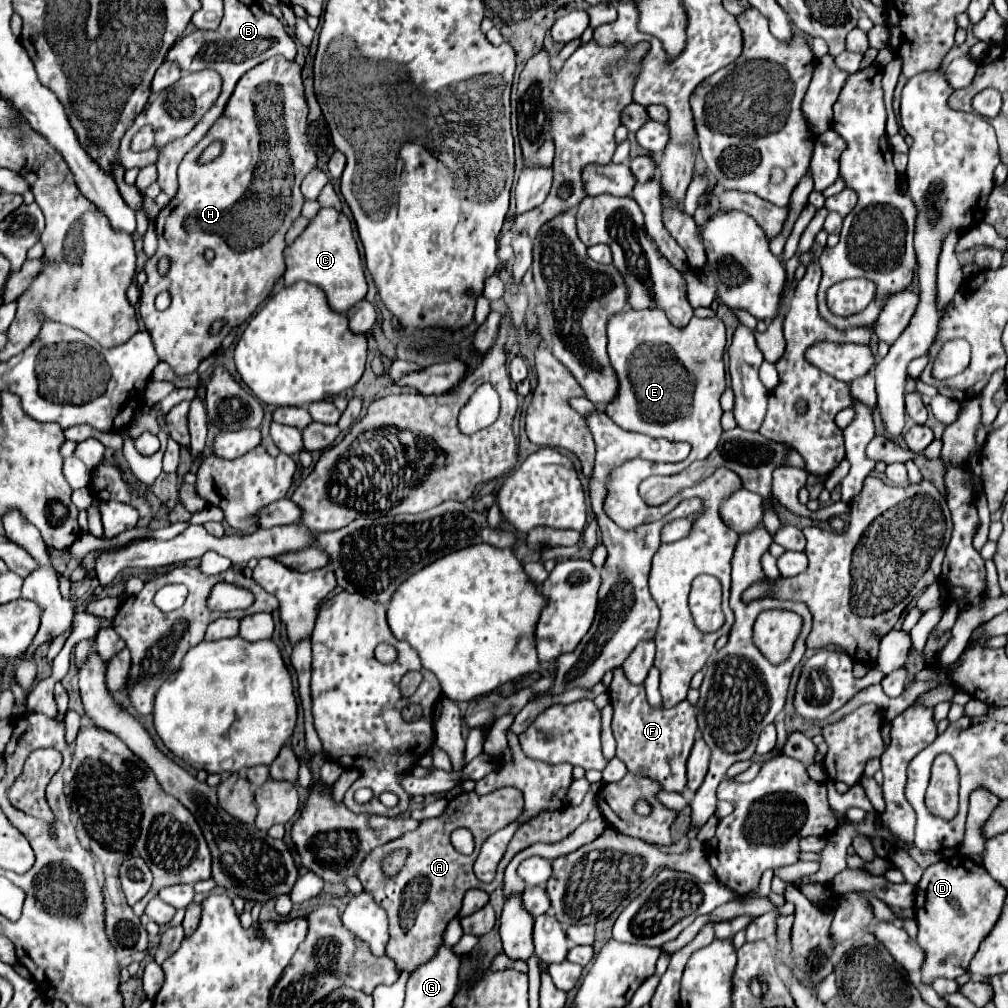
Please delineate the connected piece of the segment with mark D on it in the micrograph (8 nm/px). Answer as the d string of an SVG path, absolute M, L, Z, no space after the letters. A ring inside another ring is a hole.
M954 855L930 865L916 885L916 923L918 945L924 949L922 981L932 983L936 977L956 979L968 971L978 945L990 933L1000 917L1006 889L994 881L984 867L966 855Z

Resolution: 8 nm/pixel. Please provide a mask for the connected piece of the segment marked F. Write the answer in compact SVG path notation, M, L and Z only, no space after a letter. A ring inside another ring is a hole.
M622 667L612 669L612 673L614 679L608 689L608 695L614 707L612 733L618 743L616 757L626 763L628 771L640 771L660 781L664 791L682 793L686 787L686 761L698 729L694 707L688 701L682 701L672 709L656 709L648 703L644 685L632 685L624 677Z

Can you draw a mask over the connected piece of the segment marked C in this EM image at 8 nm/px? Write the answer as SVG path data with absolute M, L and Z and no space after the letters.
M320 209L318 215L312 219L312 223L306 227L306 231L296 237L296 241L284 249L284 283L292 285L296 281L308 281L312 285L318 285L328 299L328 305L336 313L346 313L350 307L354 307L358 301L366 297L368 283L364 277L360 253L352 235L352 225L344 213L338 213L336 209Z

